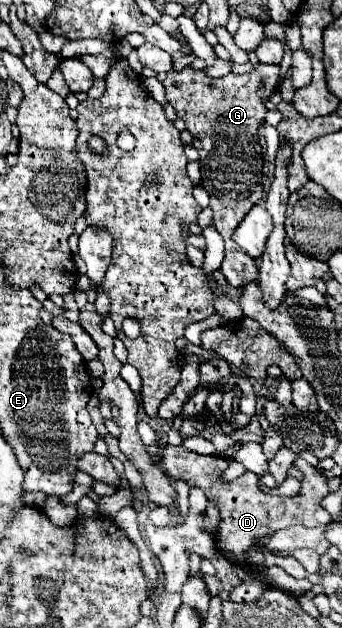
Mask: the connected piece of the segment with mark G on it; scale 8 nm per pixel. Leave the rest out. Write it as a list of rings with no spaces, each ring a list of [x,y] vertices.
[[[257,63],[255,69],[245,75],[229,73],[221,79],[213,79],[205,71],[191,67],[181,71],[171,69],[157,75],[165,87],[167,101],[185,121],[187,131],[193,135],[193,145],[199,151],[201,183],[211,197],[213,225],[225,241],[225,261],[221,265],[221,273],[233,287],[243,287],[245,283],[259,277],[255,261],[245,255],[237,243],[233,243],[233,231],[239,227],[241,219],[251,211],[251,207],[259,205],[263,199],[265,163],[259,143],[259,129],[269,111],[265,101],[273,93],[273,89],[265,85],[279,85],[279,77],[281,65],[275,63]]]

